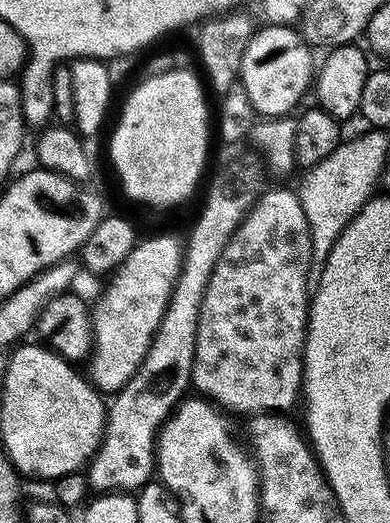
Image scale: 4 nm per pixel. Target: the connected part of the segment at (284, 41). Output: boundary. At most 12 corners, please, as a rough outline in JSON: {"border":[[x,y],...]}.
{"border":[[295,27],[253,31],[238,83],[256,113],[284,118],[314,84]]}

